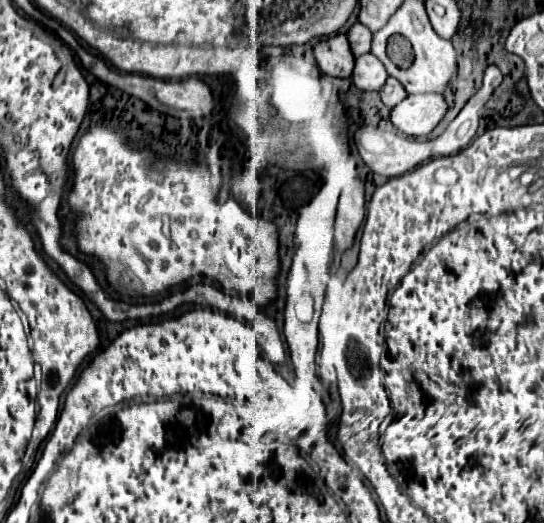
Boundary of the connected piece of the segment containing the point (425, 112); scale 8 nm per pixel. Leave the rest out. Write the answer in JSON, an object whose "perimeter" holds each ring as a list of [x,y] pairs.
{"perimeter":[[[413,94],[391,110],[391,122],[407,136],[427,136],[445,116],[449,104],[439,94]]]}

